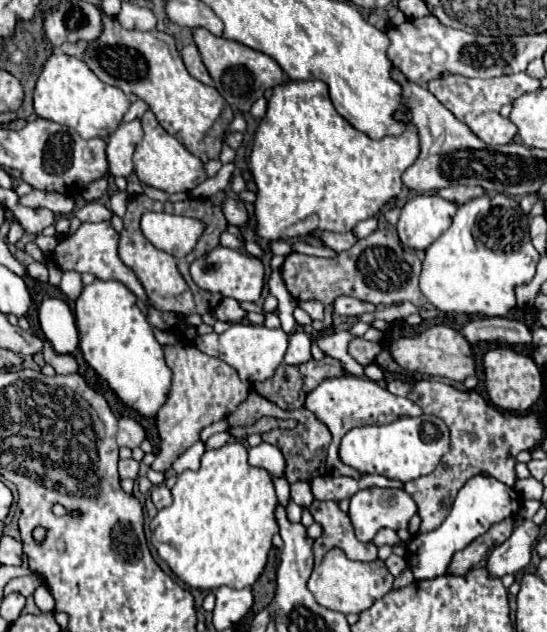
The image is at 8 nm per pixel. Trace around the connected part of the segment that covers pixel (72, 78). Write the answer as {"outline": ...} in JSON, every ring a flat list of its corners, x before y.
{"outline":[[55,51,47,59,37,79,33,105,39,117,61,125,69,125,77,129,77,133,83,139,93,139,93,137,107,139,119,127,123,115,127,113,129,99,121,89,103,83,81,59]]}

